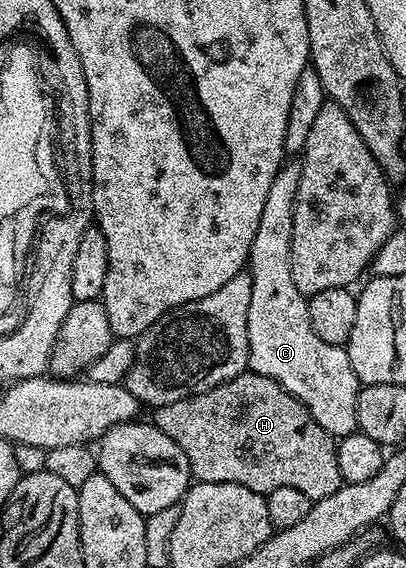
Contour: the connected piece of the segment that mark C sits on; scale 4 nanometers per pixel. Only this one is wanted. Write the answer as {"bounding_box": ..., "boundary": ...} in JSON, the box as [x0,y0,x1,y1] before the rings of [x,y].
{"bounding_box":[249,162,361,438],"boundary":[[[287,162],[273,178],[273,186],[269,186],[269,195],[265,198],[265,206],[261,210],[261,222],[257,222],[257,234],[253,234],[253,246],[249,257],[249,271],[253,282],[253,298],[249,298],[249,358],[250,371],[261,374],[265,378],[273,378],[289,394],[302,402],[313,414],[313,418],[327,432],[336,438],[342,438],[356,431],[357,398],[361,387],[357,374],[349,362],[349,354],[342,344],[321,342],[317,334],[313,334],[313,322],[309,322],[307,309],[308,297],[297,290],[297,282],[293,282],[291,269],[291,243],[293,242],[293,214],[297,190],[301,186],[302,163]]]}

